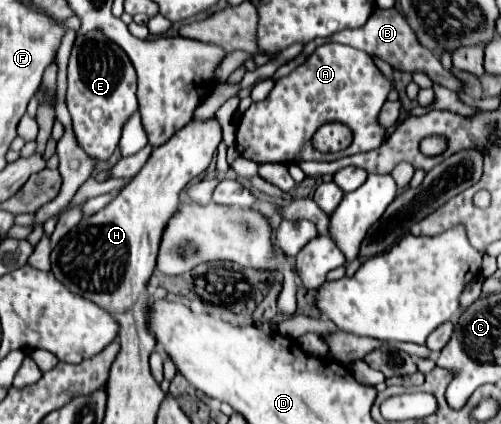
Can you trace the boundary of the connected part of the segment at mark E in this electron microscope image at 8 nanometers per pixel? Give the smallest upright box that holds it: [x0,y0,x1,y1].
[66,30,138,160]

